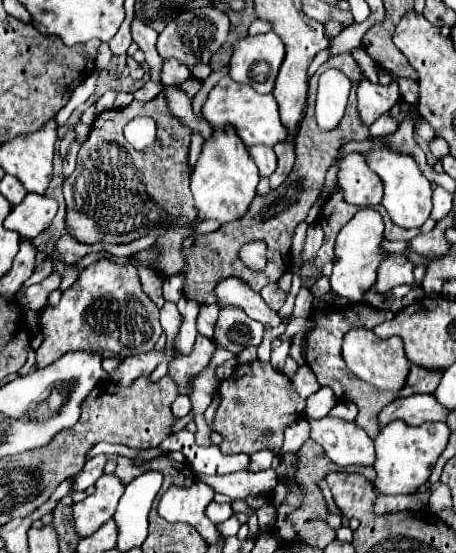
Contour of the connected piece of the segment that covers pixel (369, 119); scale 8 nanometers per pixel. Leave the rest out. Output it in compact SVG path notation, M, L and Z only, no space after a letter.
M366 76L358 82L358 114L364 126L372 126L382 114L386 114L394 102L401 98L399 86L393 81L390 86L372 84Z

